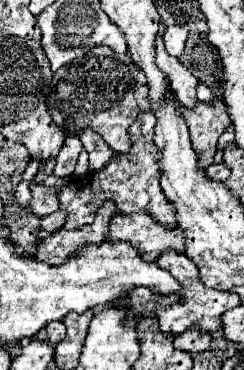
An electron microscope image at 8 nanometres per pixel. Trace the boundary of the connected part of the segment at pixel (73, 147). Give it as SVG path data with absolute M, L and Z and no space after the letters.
M67 137L59 155L57 155L57 165L55 165L55 175L57 177L71 177L73 175L73 169L75 169L75 163L77 163L77 157L79 153L83 151L83 143L79 141L79 137Z

